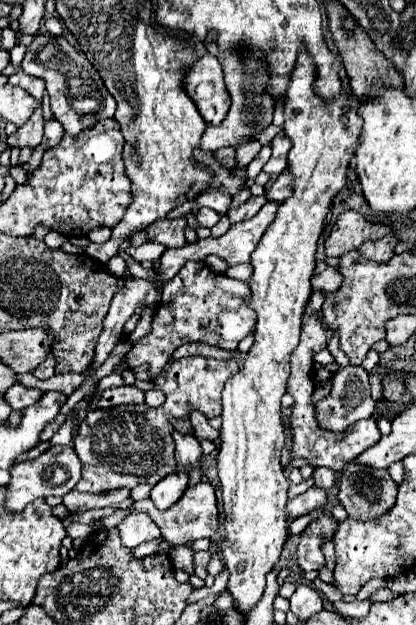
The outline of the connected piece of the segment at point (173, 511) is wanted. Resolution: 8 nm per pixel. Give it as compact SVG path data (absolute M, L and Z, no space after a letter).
M200 482L196 486L190 486L184 496L170 508L158 510L152 500L140 500L134 502L130 512L146 512L162 530L162 538L172 546L192 544L200 538L210 538L218 530L218 512L216 512L216 496L210 482Z

